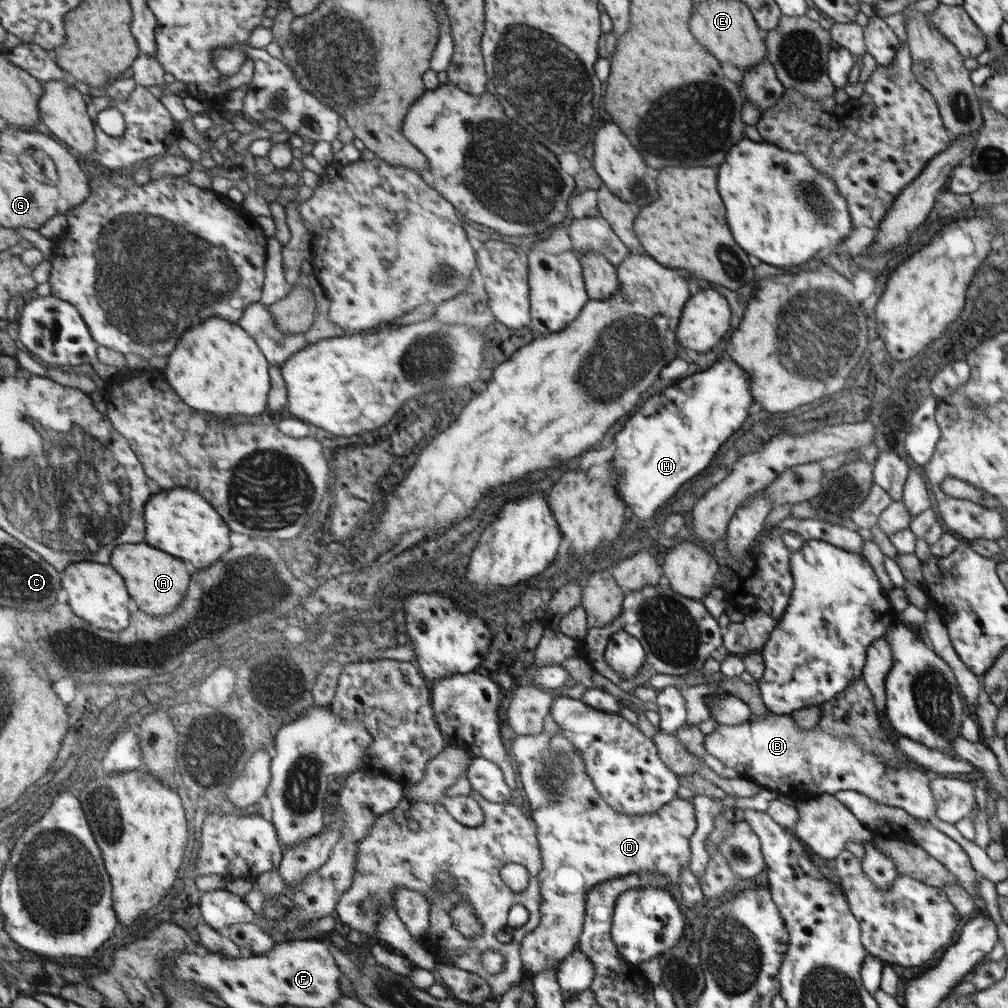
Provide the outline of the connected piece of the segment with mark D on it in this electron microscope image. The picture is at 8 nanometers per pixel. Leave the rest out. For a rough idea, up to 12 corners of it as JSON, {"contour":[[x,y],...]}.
{"contour":[[561,731],[507,746],[537,828],[533,976],[577,947],[591,885],[678,886],[691,799],[616,811]]}

